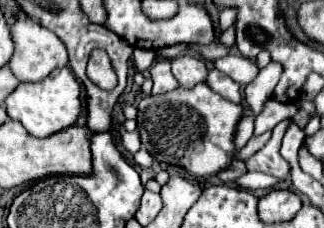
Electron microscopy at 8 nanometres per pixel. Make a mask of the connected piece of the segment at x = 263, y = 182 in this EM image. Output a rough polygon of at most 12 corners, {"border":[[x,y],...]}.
{"border":[[247,171],[237,185],[249,191],[277,189],[281,181],[273,175]]}

